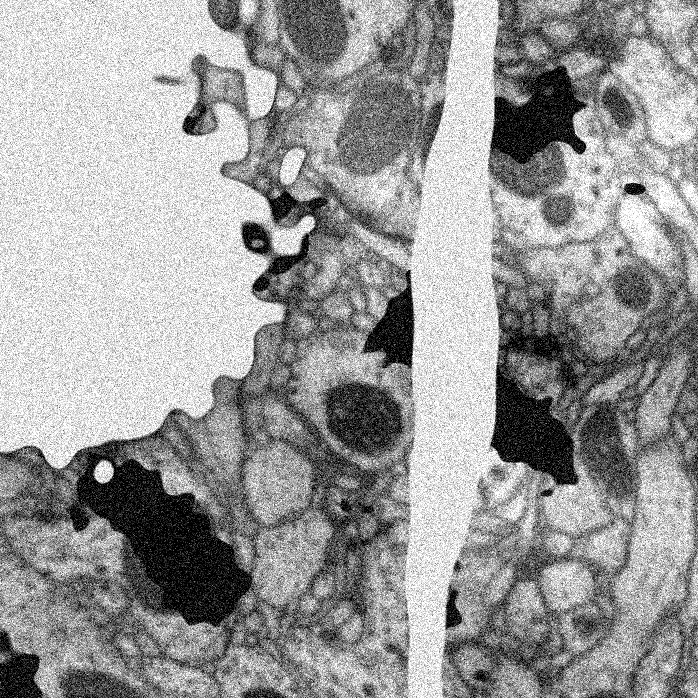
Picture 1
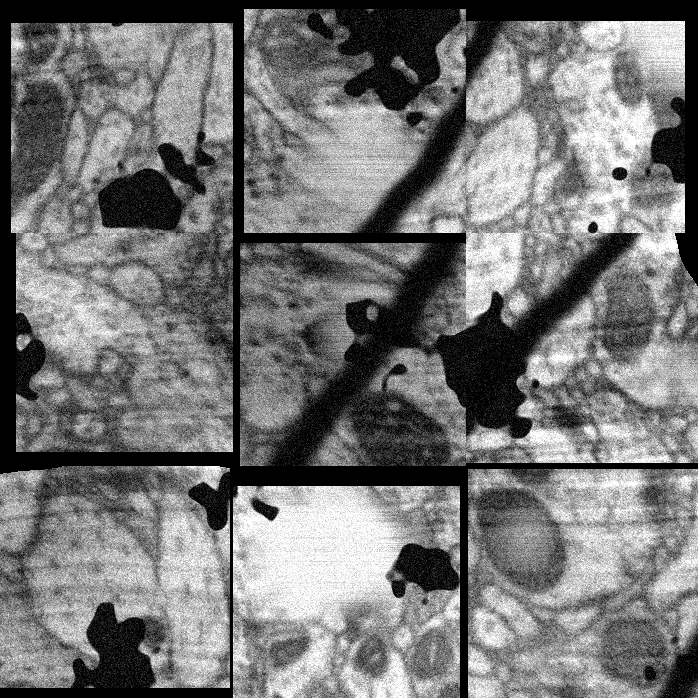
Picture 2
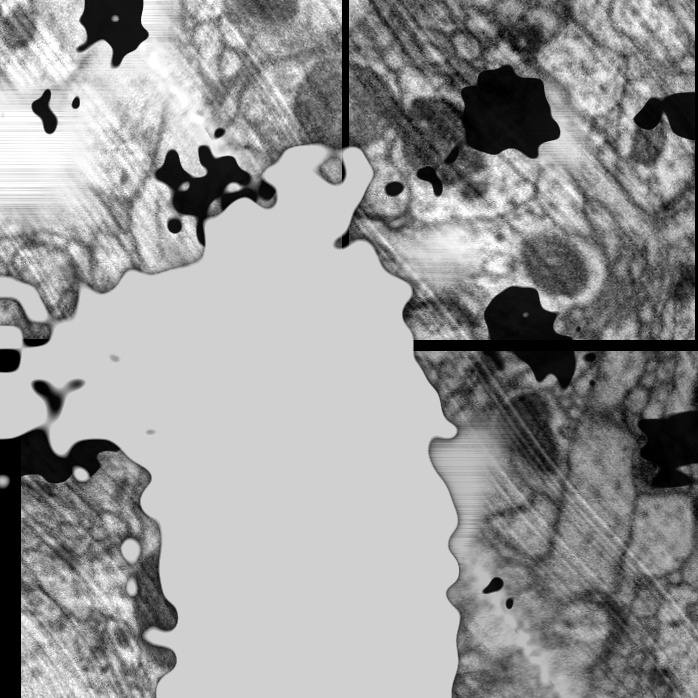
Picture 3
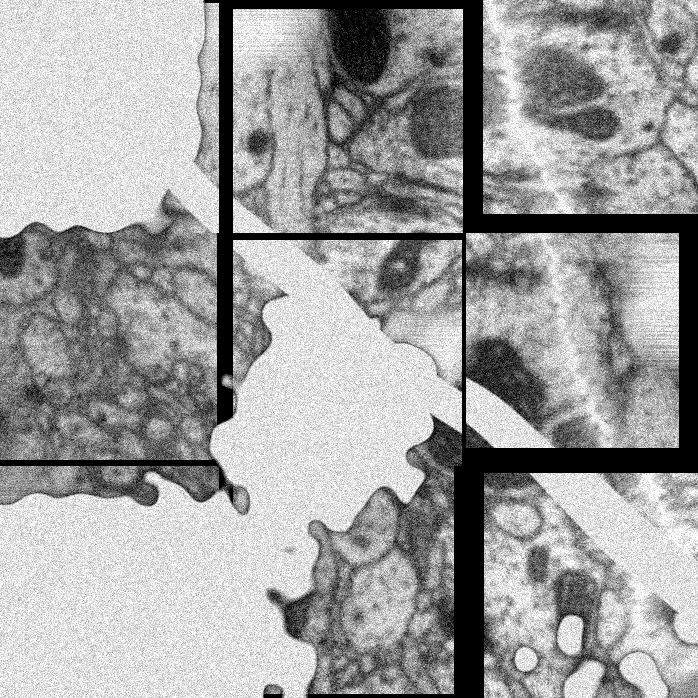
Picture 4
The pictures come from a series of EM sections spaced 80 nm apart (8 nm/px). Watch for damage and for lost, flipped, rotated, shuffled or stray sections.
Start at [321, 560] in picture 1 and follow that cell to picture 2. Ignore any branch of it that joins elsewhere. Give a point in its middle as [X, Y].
[496, 177]

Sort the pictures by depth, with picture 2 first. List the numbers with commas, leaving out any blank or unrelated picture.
2, 4, 1, 3

